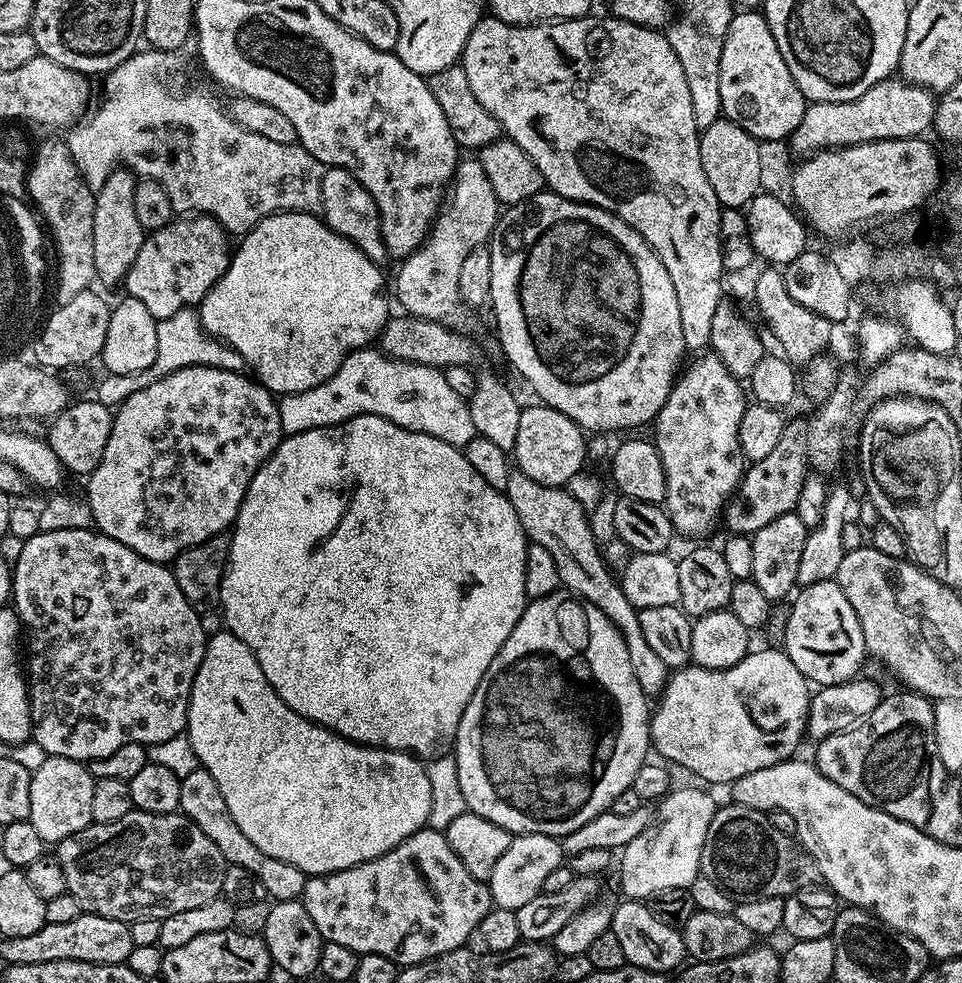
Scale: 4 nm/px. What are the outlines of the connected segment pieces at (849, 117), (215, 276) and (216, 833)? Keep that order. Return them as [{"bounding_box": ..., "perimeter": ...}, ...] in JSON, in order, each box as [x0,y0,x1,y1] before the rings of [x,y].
[{"bounding_box":[790,78,937,158],"perimeter":[[[889,78],[881,84],[874,85],[867,94],[854,102],[809,103],[805,107],[804,117],[798,122],[790,137],[793,150],[800,155],[800,158],[804,158],[809,154],[823,153],[825,150],[869,144],[872,140],[912,138],[915,132],[922,131],[927,124],[929,127],[936,113],[937,101],[933,93],[925,88],[913,87],[912,96],[907,90],[909,91],[899,79]]]},{"bounding_box":[122,215,230,322],"perimeter":[[[184,215],[188,216],[182,217],[181,220],[173,218],[168,221],[165,228],[157,228],[145,235],[144,245],[138,250],[138,258],[122,281],[123,287],[128,287],[127,295],[137,296],[146,306],[146,310],[150,310],[150,314],[160,322],[167,322],[185,306],[196,306],[194,304],[198,303],[215,284],[219,285],[223,281],[230,263],[230,251],[228,252],[230,236],[224,225],[215,216]]]},{"bounding_box":[179,767,306,900],"perimeter":[[[196,767],[192,772],[187,772],[180,781],[180,807],[179,811],[191,820],[202,834],[206,834],[209,845],[216,848],[229,861],[231,867],[241,868],[248,872],[253,881],[265,892],[277,900],[300,900],[304,895],[304,881],[306,873],[298,870],[298,866],[290,866],[290,862],[282,862],[278,858],[270,858],[270,854],[262,854],[258,846],[238,830],[234,818],[230,818],[230,810],[226,810],[226,798],[222,798],[222,790],[218,790],[218,784],[210,774],[201,767]]]}]

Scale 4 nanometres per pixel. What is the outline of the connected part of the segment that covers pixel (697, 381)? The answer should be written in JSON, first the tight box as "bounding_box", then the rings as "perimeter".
{"bounding_box":[654,354,746,536],"perimeter":[[[704,354],[693,360],[696,361],[692,365],[689,363],[672,385],[672,393],[656,416],[654,443],[662,458],[662,470],[666,480],[663,507],[672,520],[673,529],[679,535],[681,532],[684,536],[704,536],[715,526],[724,503],[731,498],[732,491],[739,486],[740,479],[744,476],[746,460],[742,455],[739,426],[746,409],[746,388],[745,385],[744,388],[740,385],[743,383],[724,365],[719,356]]]}

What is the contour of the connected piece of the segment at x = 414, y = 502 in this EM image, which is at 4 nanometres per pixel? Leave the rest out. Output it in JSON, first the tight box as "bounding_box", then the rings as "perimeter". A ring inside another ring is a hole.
{"bounding_box":[218,416,529,758],"perimeter":[[[355,416],[352,420],[335,424],[329,428],[311,428],[302,434],[285,435],[280,445],[276,447],[276,453],[268,459],[267,464],[263,464],[256,471],[256,477],[250,482],[248,493],[244,495],[240,513],[236,515],[235,525],[230,532],[228,562],[224,570],[224,580],[220,583],[218,608],[224,611],[224,620],[228,623],[225,624],[227,631],[234,633],[237,640],[241,640],[245,648],[252,651],[266,682],[276,692],[276,696],[282,698],[282,702],[290,706],[290,710],[300,715],[302,720],[311,720],[313,724],[321,728],[329,728],[331,732],[336,733],[337,736],[343,736],[345,740],[353,740],[356,744],[366,744],[369,748],[389,752],[407,752],[416,758],[435,758],[447,753],[453,747],[458,722],[462,722],[462,714],[470,698],[474,698],[474,690],[478,690],[478,682],[482,682],[482,674],[486,674],[486,666],[490,666],[492,656],[498,654],[502,642],[506,642],[508,632],[514,630],[516,617],[524,612],[529,543],[524,528],[520,524],[519,515],[505,493],[501,489],[490,486],[490,482],[486,482],[486,478],[482,478],[482,474],[478,474],[478,470],[474,470],[474,466],[466,462],[461,449],[442,442],[430,434],[406,430],[381,416]]]}

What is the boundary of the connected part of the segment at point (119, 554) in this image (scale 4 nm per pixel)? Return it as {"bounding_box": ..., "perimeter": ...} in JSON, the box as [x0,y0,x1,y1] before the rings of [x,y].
{"bounding_box":[10,526,206,762],"perimeter":[[[67,526],[60,529],[40,530],[36,535],[25,539],[21,553],[11,565],[10,577],[10,604],[22,629],[23,639],[24,636],[28,639],[26,687],[32,713],[31,739],[47,755],[81,762],[101,760],[103,756],[111,754],[118,745],[127,741],[163,742],[185,731],[188,719],[188,695],[192,693],[192,683],[196,677],[200,659],[204,656],[206,632],[200,629],[200,624],[196,621],[197,613],[189,607],[186,598],[182,598],[182,590],[178,590],[178,582],[174,578],[171,567],[155,560],[142,558],[122,542],[112,540],[99,531]]]}

